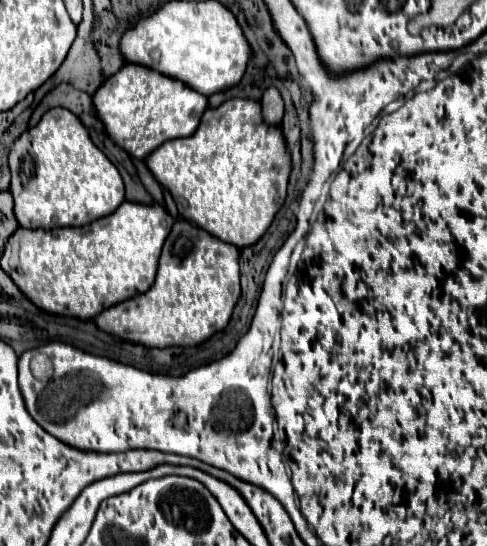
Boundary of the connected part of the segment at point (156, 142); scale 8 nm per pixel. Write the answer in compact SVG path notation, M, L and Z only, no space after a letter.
M125 64L93 94L93 112L103 122L109 138L139 160L147 158L167 140L191 136L205 108L207 98L203 94L139 64Z

